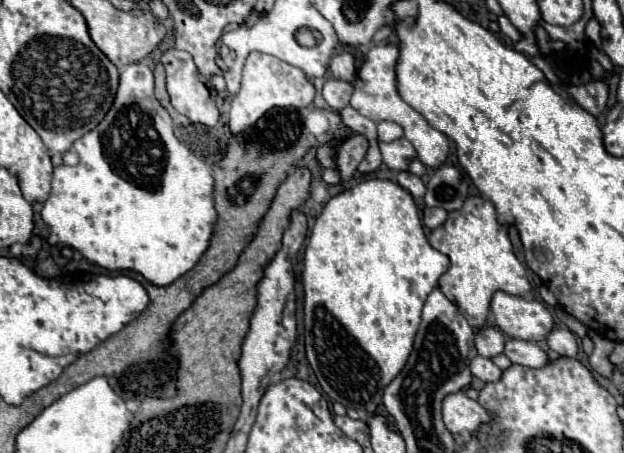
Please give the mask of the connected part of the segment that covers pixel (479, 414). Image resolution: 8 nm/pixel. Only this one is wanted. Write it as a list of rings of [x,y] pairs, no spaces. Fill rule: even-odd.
[[[464,392],[450,394],[442,404],[444,424],[452,434],[476,434],[482,424],[492,422],[492,414],[484,410],[476,400],[470,400]]]

